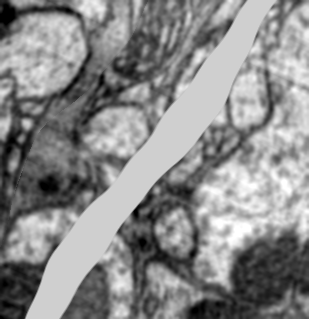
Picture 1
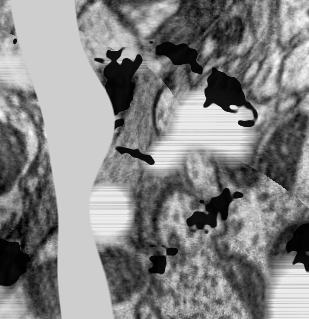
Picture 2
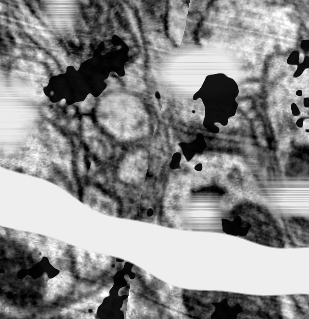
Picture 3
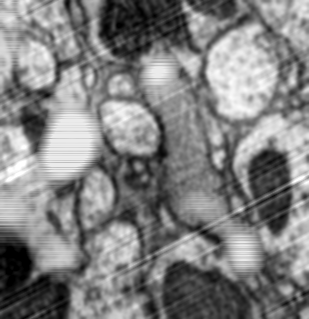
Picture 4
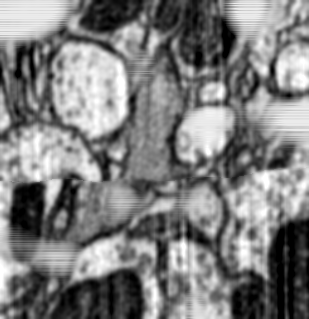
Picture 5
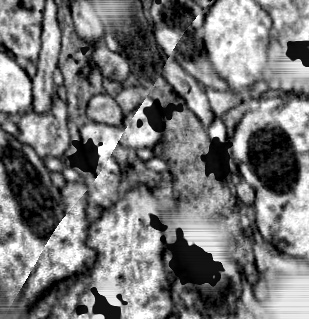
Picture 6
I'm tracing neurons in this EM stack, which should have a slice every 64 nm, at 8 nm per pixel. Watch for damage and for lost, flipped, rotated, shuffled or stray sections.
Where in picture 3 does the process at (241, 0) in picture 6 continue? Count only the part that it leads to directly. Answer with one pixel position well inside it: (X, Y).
(241, 31)

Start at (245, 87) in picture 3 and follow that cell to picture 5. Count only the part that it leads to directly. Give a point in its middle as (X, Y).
(116, 150)

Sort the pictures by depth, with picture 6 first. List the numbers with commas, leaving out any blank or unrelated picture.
6, 2, 4, 5, 1, 3

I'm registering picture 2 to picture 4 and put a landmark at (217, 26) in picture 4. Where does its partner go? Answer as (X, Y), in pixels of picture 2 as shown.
(125, 18)

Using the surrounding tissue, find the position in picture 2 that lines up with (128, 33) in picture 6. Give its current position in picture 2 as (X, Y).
(210, 1)

